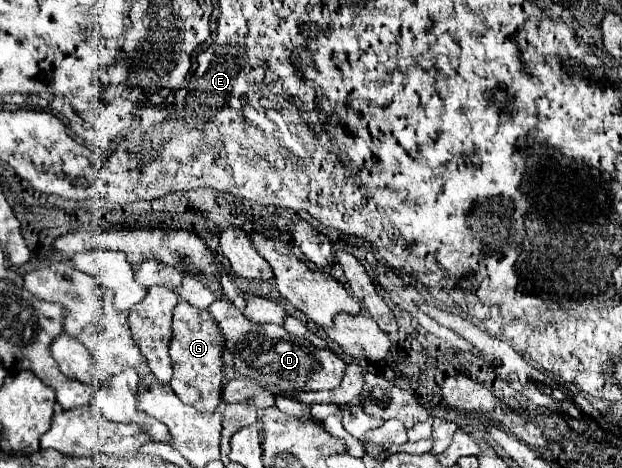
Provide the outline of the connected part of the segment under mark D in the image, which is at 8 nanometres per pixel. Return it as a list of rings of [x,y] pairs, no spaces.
[[[217,299],[209,311],[217,319],[221,333],[225,335],[225,347],[233,351],[233,363],[241,377],[247,377],[261,387],[275,385],[283,393],[301,393],[301,391],[323,391],[337,389],[347,363],[329,349],[317,349],[305,339],[295,337],[285,331],[283,325],[263,323],[261,327],[251,325],[239,309],[227,299]]]

